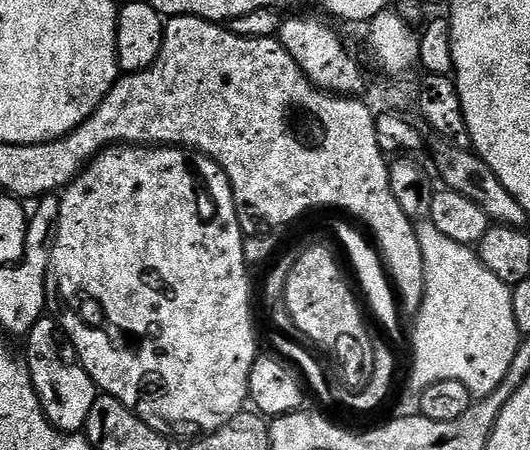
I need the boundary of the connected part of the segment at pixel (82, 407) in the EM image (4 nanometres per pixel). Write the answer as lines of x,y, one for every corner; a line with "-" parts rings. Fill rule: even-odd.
43,318
32,326
29,336
25,337
26,360
24,368
30,377
32,386
38,395
40,406
53,428
67,434
78,434
85,429
88,410
92,410
92,402
96,402
100,389
94,385
91,376
82,369
82,365
70,360
62,353
58,340
60,329
57,320

